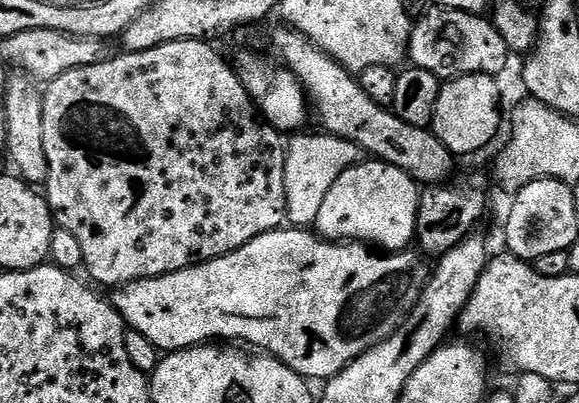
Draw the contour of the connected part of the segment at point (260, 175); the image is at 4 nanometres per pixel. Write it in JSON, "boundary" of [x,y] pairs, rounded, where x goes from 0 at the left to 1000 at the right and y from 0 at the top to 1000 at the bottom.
{"boundary":[[[318,97],[275,112],[252,127],[209,132],[209,139],[180,146],[171,161],[123,171],[109,191],[88,199],[76,218],[71,261],[74,275],[74,380],[81,380],[85,437],[74,457],[74,481],[92,524],[92,551],[100,566],[124,578],[143,615],[143,663],[154,670],[152,690],[176,715],[200,717],[242,692],[266,692],[294,682],[345,653],[385,638],[427,598],[440,598],[454,578],[491,566],[496,553],[492,511],[492,370],[487,328],[466,315],[447,283],[440,248],[416,206],[416,189],[352,97]]]}

